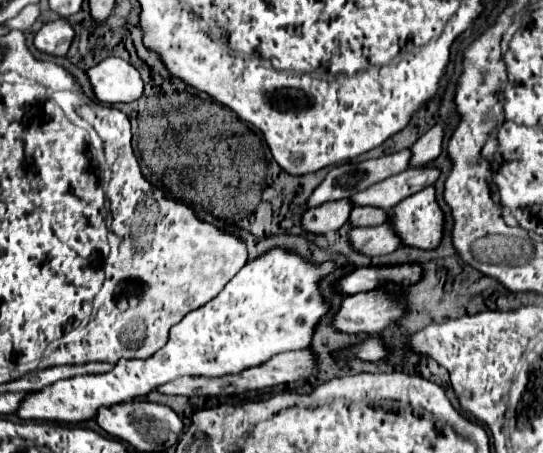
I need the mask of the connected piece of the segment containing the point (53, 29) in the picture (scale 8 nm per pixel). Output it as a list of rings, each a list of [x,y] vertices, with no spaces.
[[[58,18],[58,20],[44,24],[38,30],[38,34],[34,38],[34,46],[46,54],[66,56],[72,40],[74,40],[74,28],[70,26],[68,20]]]

